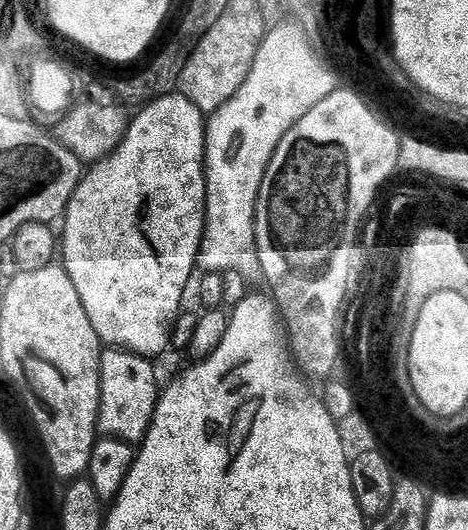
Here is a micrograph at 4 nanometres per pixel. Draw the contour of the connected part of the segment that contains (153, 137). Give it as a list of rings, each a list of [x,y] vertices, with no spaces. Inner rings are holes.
[[[156,97],[136,118],[130,119],[127,132],[119,141],[118,148],[112,154],[102,158],[100,162],[94,163],[83,174],[68,202],[66,213],[61,219],[61,225],[63,225],[63,230],[61,226],[61,265],[73,280],[73,288],[77,288],[77,296],[81,296],[85,316],[89,316],[89,324],[93,324],[93,332],[97,332],[100,343],[107,348],[127,350],[130,354],[140,354],[143,358],[152,360],[158,359],[157,356],[163,349],[168,349],[176,319],[181,314],[179,305],[183,302],[183,289],[190,284],[191,273],[197,270],[199,245],[203,243],[203,225],[207,219],[207,209],[205,208],[205,200],[207,199],[205,115],[187,98],[171,97]]]

